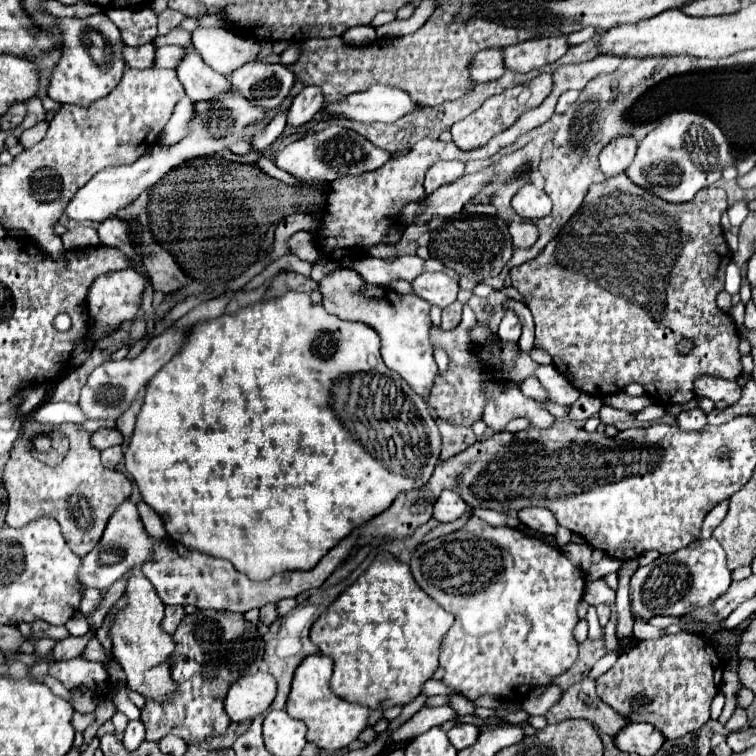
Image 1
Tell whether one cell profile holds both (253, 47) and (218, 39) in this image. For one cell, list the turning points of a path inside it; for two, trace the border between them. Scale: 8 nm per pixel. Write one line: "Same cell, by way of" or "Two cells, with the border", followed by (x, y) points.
Same cell, by way of (236, 42)

